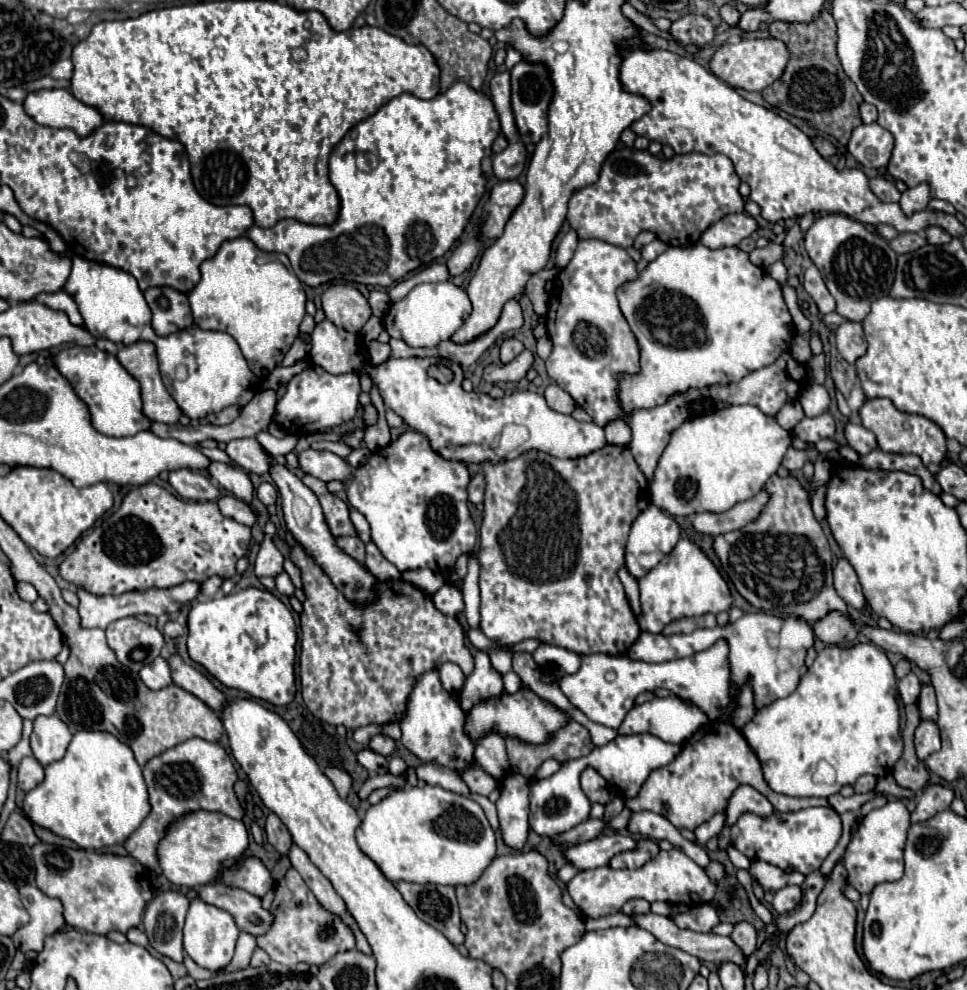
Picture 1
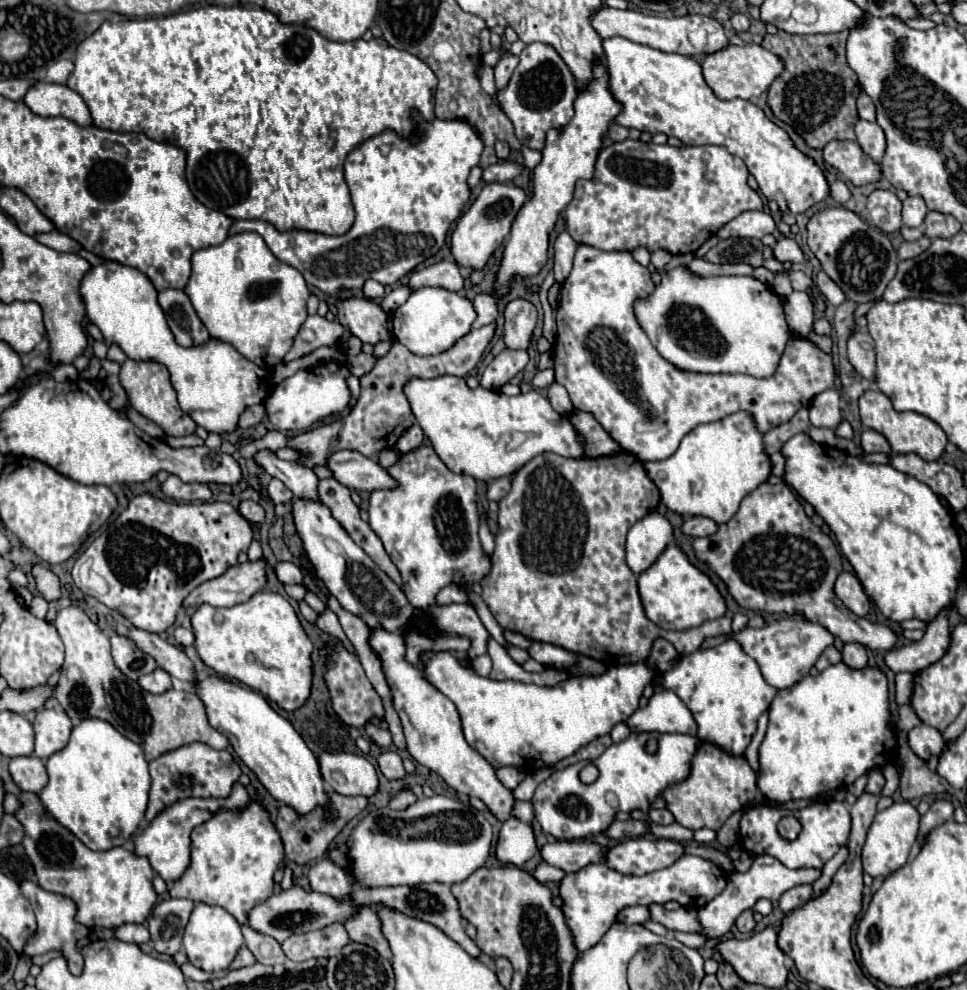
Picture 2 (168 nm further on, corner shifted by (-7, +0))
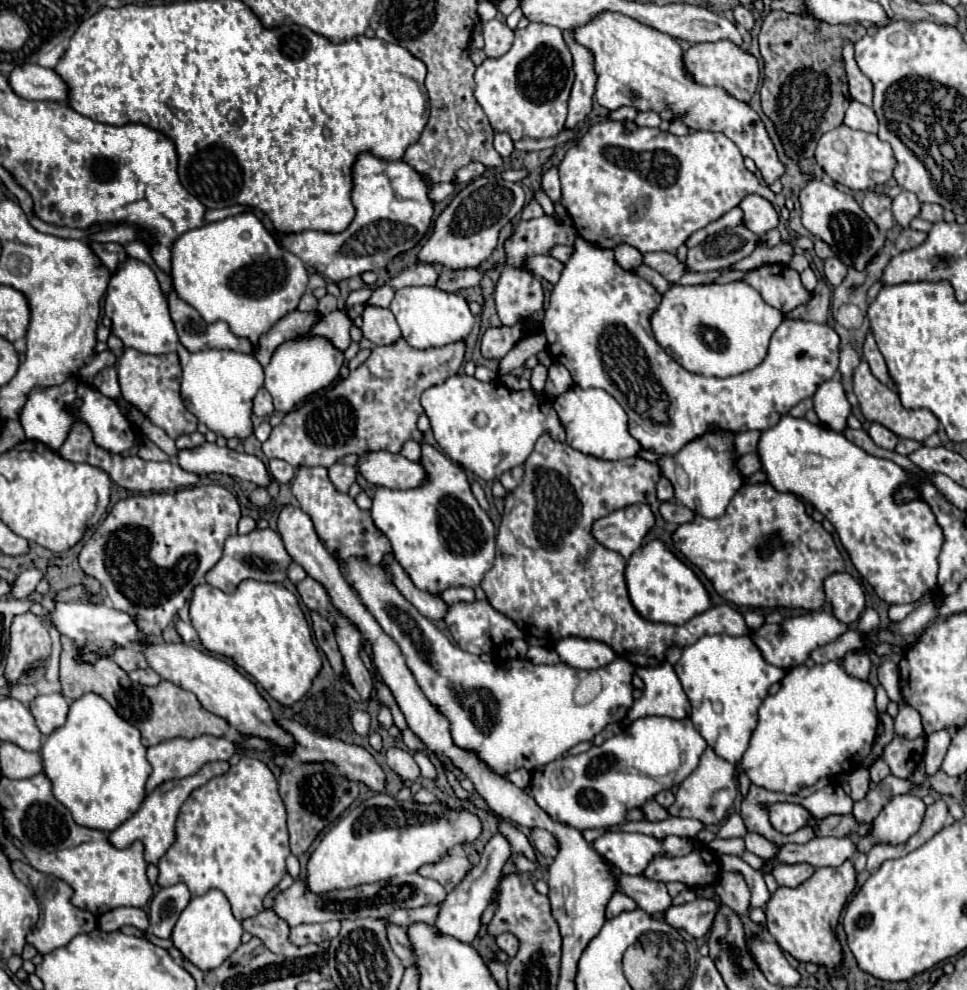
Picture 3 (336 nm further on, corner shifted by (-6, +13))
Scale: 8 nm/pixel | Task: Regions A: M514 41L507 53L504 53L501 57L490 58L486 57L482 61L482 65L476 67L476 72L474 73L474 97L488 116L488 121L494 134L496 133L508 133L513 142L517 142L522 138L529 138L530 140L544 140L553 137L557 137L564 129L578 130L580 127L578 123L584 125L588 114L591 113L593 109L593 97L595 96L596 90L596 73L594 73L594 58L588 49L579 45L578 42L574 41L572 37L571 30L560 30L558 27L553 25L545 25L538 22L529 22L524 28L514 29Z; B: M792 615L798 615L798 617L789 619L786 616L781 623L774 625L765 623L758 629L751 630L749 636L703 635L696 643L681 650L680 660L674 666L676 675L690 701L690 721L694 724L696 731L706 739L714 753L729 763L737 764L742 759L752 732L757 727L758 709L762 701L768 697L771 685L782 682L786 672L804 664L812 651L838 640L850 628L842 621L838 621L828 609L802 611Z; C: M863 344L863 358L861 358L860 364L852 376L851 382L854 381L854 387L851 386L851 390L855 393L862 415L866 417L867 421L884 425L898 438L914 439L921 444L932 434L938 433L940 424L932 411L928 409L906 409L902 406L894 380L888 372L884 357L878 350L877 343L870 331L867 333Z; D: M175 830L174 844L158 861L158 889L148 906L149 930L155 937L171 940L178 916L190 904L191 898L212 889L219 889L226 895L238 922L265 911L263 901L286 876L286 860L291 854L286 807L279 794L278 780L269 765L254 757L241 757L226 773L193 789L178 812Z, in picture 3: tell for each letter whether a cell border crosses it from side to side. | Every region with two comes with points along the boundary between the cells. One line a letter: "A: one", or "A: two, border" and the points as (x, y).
A: two, border (563, 30), (563, 39), (572, 56), (574, 74), (567, 103), (565, 128)
B: two, border (749, 635), (761, 654), (769, 662), (785, 672)
C: two, border (864, 358), (869, 370), (880, 381), (895, 390)
D: two, border (158, 888), (181, 882), (193, 895)

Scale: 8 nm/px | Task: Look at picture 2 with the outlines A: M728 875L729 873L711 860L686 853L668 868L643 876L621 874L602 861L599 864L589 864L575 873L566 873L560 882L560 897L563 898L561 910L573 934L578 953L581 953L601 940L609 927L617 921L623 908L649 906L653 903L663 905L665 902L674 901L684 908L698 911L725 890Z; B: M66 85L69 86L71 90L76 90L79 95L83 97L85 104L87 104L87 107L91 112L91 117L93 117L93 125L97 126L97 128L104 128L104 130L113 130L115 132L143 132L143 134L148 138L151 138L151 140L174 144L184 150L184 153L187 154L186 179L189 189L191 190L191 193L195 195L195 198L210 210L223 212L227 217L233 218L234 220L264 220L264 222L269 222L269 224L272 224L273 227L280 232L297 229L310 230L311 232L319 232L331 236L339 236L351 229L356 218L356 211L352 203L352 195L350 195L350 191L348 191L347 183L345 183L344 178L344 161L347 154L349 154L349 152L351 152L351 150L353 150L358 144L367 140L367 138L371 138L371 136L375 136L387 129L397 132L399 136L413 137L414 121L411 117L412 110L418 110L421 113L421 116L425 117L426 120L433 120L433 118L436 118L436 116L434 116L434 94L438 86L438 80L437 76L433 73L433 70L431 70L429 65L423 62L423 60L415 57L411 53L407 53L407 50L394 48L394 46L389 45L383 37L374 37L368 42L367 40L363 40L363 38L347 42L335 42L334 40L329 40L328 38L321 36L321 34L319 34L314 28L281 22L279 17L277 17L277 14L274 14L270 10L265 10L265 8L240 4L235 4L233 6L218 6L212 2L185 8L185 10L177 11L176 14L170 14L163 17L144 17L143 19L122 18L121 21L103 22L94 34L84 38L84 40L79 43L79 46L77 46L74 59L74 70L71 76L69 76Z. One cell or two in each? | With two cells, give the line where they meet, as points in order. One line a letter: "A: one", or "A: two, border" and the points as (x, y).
A: one
B: one

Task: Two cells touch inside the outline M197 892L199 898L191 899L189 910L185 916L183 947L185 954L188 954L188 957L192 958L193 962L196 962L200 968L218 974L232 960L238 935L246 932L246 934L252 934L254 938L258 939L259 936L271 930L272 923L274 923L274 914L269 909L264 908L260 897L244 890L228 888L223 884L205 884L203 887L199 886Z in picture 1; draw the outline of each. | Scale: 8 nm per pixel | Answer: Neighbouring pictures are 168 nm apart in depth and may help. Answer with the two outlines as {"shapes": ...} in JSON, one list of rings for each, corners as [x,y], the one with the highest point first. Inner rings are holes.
{"shapes":[[[[219,883],[205,884],[197,889],[199,900],[226,910],[232,915],[240,932],[258,939],[271,930],[274,914],[264,908],[262,899],[244,890],[228,888]]],[[[199,898],[191,899],[183,927],[183,947],[185,954],[188,954],[188,957],[192,958],[200,968],[215,974],[222,972],[233,958],[240,933],[236,921],[229,912],[213,904],[207,904]]]]}

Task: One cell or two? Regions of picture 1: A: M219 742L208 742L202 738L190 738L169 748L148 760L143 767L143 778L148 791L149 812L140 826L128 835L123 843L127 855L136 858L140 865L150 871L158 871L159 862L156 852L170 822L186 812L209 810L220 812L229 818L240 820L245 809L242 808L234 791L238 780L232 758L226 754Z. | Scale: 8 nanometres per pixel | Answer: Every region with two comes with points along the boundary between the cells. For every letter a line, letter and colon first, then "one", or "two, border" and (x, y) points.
A: one

